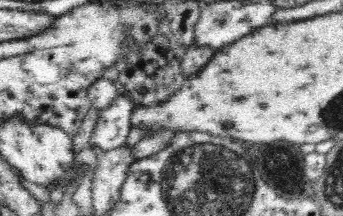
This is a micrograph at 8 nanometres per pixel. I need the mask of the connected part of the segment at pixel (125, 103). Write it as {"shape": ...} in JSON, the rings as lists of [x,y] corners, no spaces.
{"shape":[[[118,93],[115,100],[99,112],[87,147],[99,146],[101,150],[111,150],[123,145],[132,128],[130,116],[135,107],[130,96]]]}

